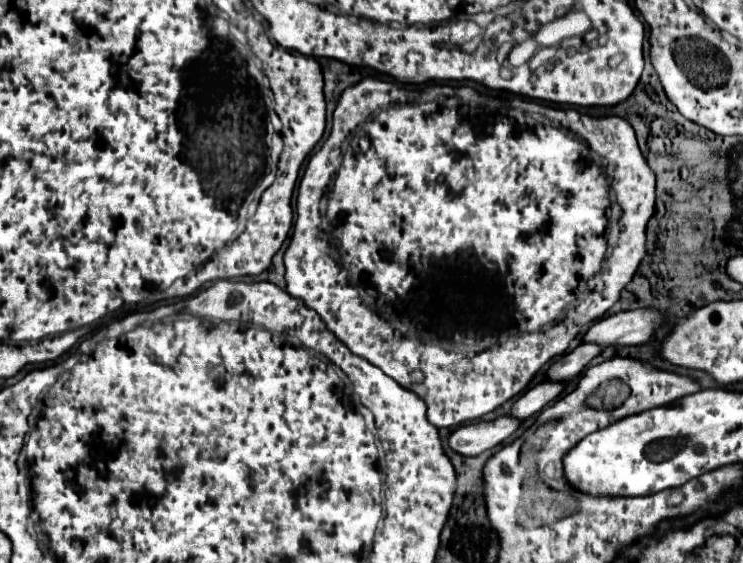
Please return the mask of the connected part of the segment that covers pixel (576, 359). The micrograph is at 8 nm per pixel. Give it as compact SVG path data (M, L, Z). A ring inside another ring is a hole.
M582 342L578 348L574 348L572 352L564 354L558 362L554 362L554 364L550 366L550 370L546 372L546 378L548 378L548 380L562 380L562 382L572 380L572 378L576 378L576 376L584 370L584 366L586 366L592 358L596 358L602 350L604 350L604 348L600 348L600 344Z

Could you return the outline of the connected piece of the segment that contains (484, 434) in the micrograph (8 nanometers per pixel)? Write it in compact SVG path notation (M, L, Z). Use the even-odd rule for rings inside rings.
M502 416L490 422L476 422L460 426L450 436L450 448L462 456L478 456L512 436L520 428L522 420Z

